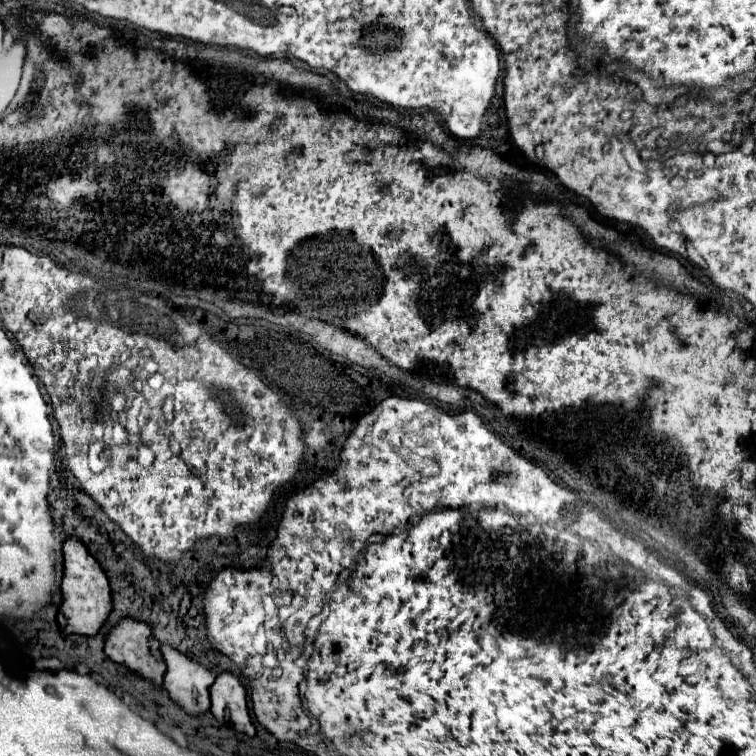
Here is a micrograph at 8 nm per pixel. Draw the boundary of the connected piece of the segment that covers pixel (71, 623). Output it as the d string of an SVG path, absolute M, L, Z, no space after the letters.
M68 537L62 545L64 553L64 577L62 577L62 603L60 611L66 617L66 633L78 633L78 635L96 635L102 623L106 621L108 613L112 611L112 599L110 599L110 587L108 579L98 565L98 561L88 553L82 541L76 537Z

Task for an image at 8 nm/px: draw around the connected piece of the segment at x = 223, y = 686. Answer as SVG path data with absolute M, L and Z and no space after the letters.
M230 671L218 673L218 677L210 689L210 699L212 699L210 711L214 713L214 717L220 723L232 725L236 731L242 731L246 735L256 733L252 719L248 715L246 689L234 673L230 673Z

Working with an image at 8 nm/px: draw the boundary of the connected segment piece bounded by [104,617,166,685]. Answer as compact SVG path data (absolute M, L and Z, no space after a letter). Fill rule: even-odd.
M130 617L120 619L108 633L104 641L104 653L116 661L136 671L138 675L162 683L162 657L158 657L160 643L154 639L150 625Z

